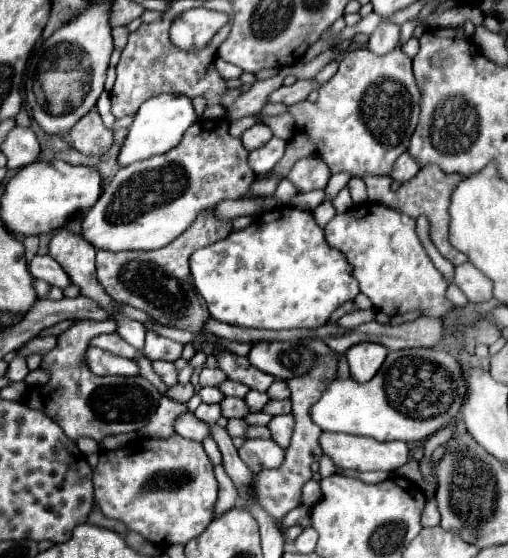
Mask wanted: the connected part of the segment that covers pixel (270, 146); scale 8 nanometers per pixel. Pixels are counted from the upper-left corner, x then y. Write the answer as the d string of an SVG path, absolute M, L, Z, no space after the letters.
M272 136L262 148L252 150L248 156L248 164L254 170L254 174L256 176L268 174L276 166L276 162L284 156L284 148L286 148L286 140Z

